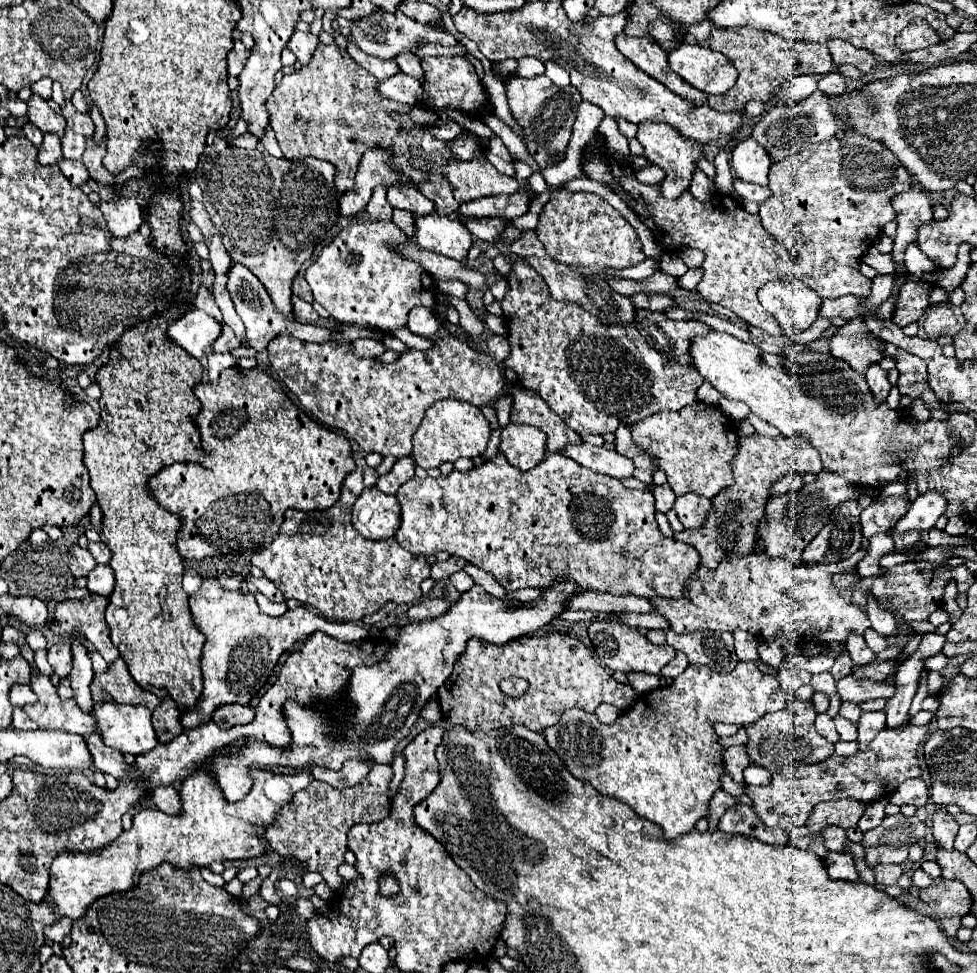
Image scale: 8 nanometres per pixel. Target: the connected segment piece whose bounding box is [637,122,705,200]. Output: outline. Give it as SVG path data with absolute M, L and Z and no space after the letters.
M639 122L639 132L637 132L637 140L641 142L643 150L645 150L645 156L657 164L659 168L665 170L665 180L661 182L661 192L665 198L669 200L675 200L683 190L689 188L691 184L691 176L693 176L693 170L697 168L695 166L695 160L705 156L703 154L703 148L697 146L693 140L683 140L681 134L669 126L669 124L659 124L659 122Z

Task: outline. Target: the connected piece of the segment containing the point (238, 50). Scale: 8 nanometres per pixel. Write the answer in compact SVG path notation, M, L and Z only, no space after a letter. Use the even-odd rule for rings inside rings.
M235 40L233 44L233 50L229 52L227 56L227 62L229 62L229 74L233 76L239 76L243 72L243 66L249 58L249 48L245 48L245 44L241 40Z

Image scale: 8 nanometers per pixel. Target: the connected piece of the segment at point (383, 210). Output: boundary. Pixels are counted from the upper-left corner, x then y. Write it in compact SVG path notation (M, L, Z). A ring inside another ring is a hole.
M377 186L373 190L373 196L367 204L367 212L375 220L391 220L393 208L387 204L387 188L385 186Z

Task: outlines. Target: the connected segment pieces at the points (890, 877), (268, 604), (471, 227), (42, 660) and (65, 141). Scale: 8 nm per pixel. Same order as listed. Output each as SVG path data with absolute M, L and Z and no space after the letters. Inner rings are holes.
M895 864L875 866L875 878L877 878L879 886L893 886L893 884L897 884L901 874L903 874L903 868L895 866Z
M257 594L257 604L259 604L259 608L265 612L265 614L269 614L269 616L283 616L289 608L287 608L287 602L271 602L271 600L267 600L263 594Z
M467 218L467 222L463 222L463 224L477 240L487 240L487 242L497 240L497 236L505 228L505 220L503 218L479 218L479 220Z
M35 650L35 664L43 674L47 674L47 676L53 674L53 668L47 662L47 650Z
M67 126L65 136L61 138L61 148L63 148L63 158L71 160L81 160L85 152L85 140L93 132L87 132L85 126Z

